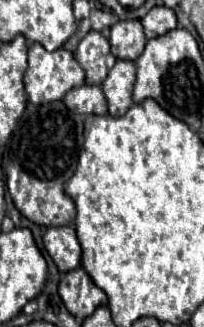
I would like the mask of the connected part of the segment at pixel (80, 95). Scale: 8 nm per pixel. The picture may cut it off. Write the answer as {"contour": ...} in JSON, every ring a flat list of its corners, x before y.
{"contour":[[84,84,80,88,70,90,64,96,64,104,68,106,68,110,82,114,82,116,90,116,90,114,104,116,104,114,108,114,106,98,104,98,100,86,86,86]]}

